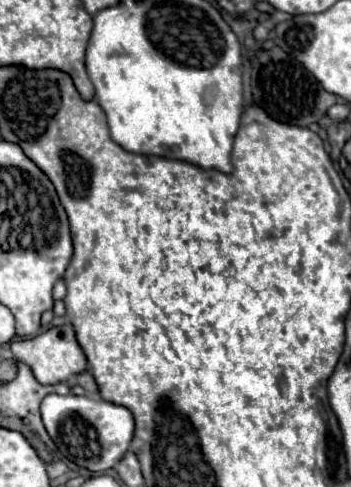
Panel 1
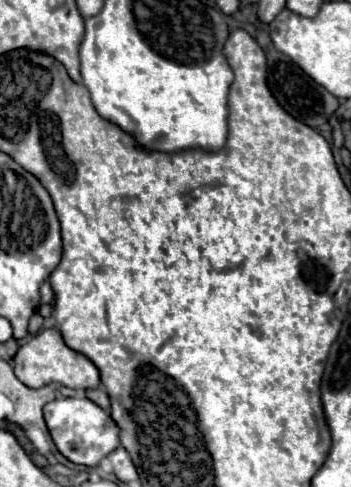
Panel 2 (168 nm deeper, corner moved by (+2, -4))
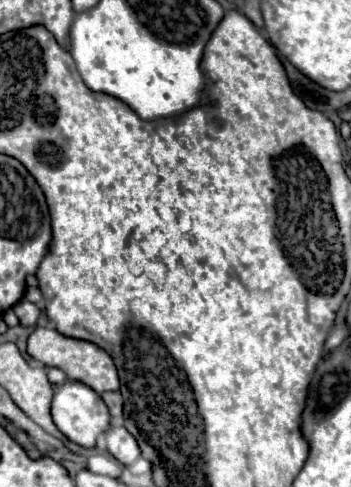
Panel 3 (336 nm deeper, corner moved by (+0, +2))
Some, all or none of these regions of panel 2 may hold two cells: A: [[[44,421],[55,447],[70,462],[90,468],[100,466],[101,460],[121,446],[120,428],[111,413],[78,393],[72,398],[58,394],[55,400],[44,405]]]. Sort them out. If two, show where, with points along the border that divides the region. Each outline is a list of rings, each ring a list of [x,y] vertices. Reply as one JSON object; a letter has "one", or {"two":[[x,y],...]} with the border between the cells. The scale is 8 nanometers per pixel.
{"A":"one"}

